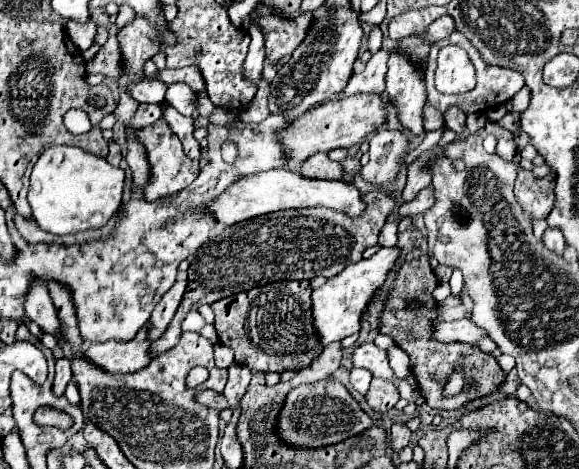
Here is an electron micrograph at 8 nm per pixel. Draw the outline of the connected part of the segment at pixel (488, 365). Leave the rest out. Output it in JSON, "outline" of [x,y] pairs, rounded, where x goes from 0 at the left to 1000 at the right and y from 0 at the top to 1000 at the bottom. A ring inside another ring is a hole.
{"outline":[[[715,529],[701,546],[694,571],[687,576],[684,614],[667,644],[656,708],[674,716],[677,725],[684,725],[684,733],[708,759],[708,789],[736,849],[736,861],[753,874],[777,874],[777,870],[794,870],[808,853],[853,836],[860,827],[860,819],[870,814],[870,793],[850,755],[839,755],[822,738],[798,733],[798,729],[770,733],[770,729],[753,729],[746,721],[750,682],[739,678],[739,670],[756,657],[756,644],[746,631],[746,623],[756,606],[760,601],[739,563],[739,546],[729,542],[722,529]],[[791,785],[801,789],[801,814],[808,814],[812,827],[808,827],[808,836],[798,832],[788,844],[767,844],[767,827],[777,814],[777,806],[788,797]]]}

